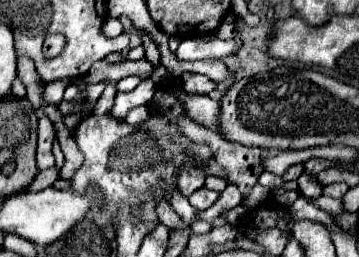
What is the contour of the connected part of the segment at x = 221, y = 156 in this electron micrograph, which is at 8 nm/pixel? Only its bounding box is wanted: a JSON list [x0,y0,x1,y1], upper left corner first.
[180,116,270,196]

